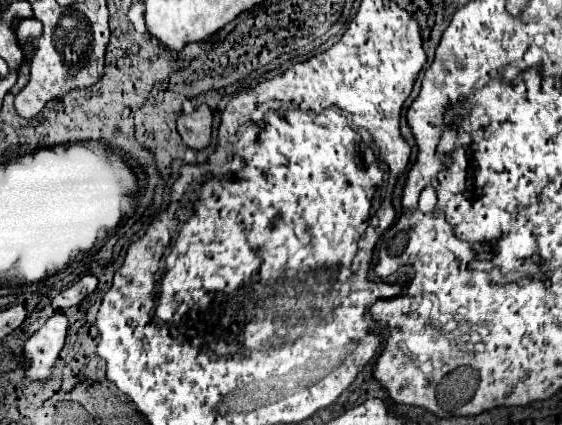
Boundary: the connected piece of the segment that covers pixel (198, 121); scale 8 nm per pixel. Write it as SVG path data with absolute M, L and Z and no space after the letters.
M200 104L192 114L180 114L176 126L186 146L202 150L210 144L212 110L208 108L208 104Z

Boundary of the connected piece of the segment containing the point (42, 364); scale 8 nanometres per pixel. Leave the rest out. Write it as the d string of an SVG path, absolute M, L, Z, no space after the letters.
M56 312L52 318L46 320L46 324L38 332L34 332L24 342L22 354L24 354L24 360L28 362L24 370L26 380L32 380L32 382L50 380L56 360L60 356L60 350L64 346L66 330L68 330L66 316Z

